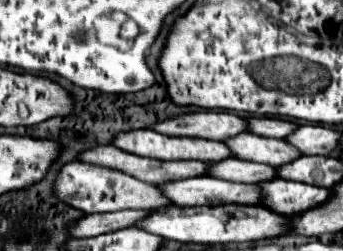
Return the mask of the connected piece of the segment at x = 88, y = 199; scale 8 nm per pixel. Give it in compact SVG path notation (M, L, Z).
M73 161L67 163L55 183L55 193L59 199L69 203L75 209L81 209L85 213L111 213L111 211L123 211L123 209L159 209L163 205L171 205L171 201L161 193L157 185L139 181L123 171L85 163L85 161Z

